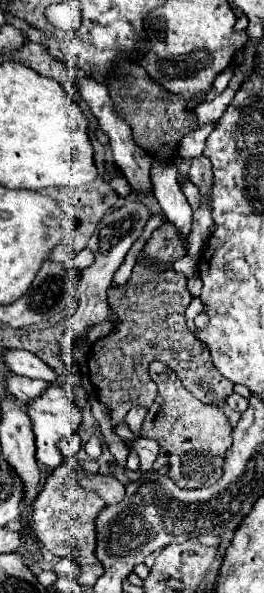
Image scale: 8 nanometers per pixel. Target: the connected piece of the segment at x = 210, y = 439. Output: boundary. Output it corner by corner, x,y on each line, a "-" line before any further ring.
153,361
149,365
149,374
151,380
159,386
159,396
155,398
155,402
149,408
149,414
141,426
141,436
143,438
151,438
157,440
161,450
159,456
153,464
153,470
157,474
163,476
171,476
171,480
179,486
179,488
203,488
207,484
215,484
215,480
219,480
221,476
221,466
223,466
223,458
227,448
231,446
231,424
227,420
227,416
221,412
219,406
215,404
203,404
199,402
183,384
181,380
175,376
175,372
171,372
167,365
160,361

